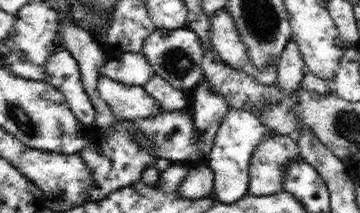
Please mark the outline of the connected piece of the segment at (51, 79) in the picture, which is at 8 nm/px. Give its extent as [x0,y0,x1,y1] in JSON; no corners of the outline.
[44,45,96,127]

